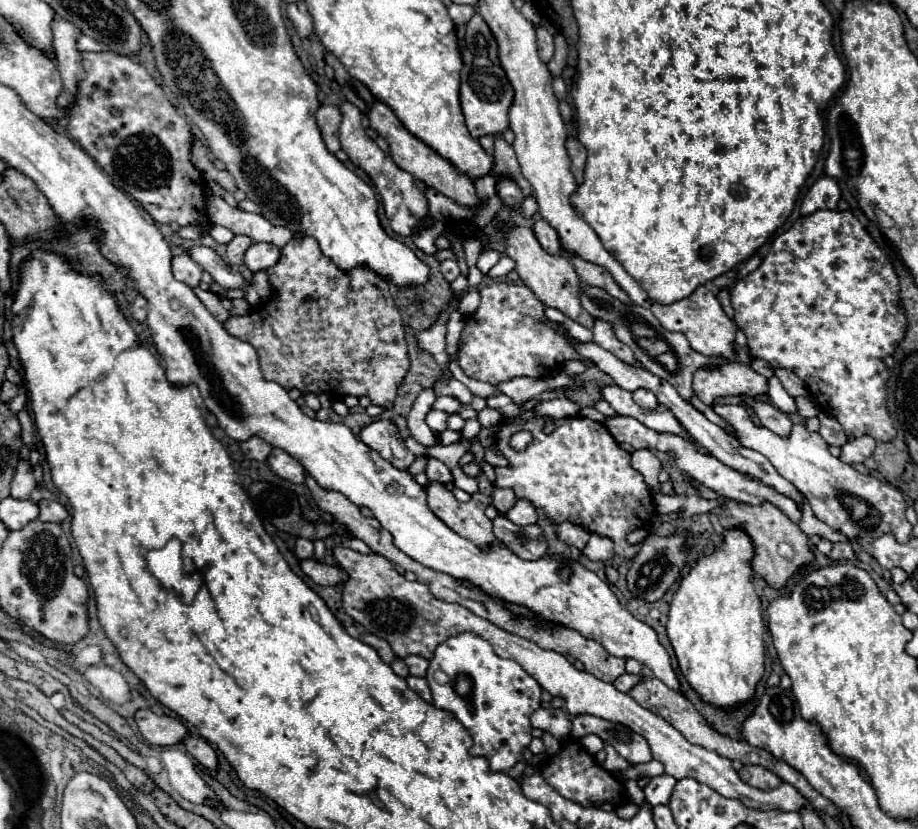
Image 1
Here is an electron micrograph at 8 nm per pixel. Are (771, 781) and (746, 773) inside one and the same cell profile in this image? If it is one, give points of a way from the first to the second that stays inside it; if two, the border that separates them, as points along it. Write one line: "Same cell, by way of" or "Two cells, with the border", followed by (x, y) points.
Same cell, by way of (758, 775)

